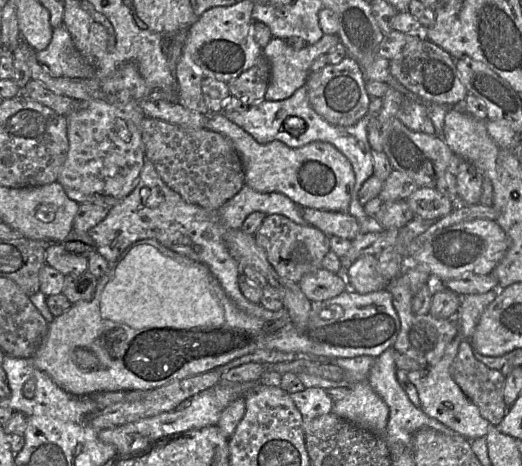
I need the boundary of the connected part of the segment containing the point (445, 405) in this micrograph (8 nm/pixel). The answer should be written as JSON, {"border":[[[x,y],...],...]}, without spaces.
{"border":[[[459,331],[447,346],[442,359],[435,365],[407,372],[409,381],[416,387],[420,408],[429,417],[438,420],[466,439],[473,441],[485,437],[491,424],[483,418],[478,407],[464,394],[451,375],[451,365],[457,355],[463,335]]]}

